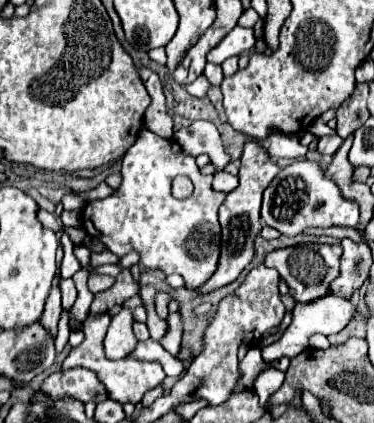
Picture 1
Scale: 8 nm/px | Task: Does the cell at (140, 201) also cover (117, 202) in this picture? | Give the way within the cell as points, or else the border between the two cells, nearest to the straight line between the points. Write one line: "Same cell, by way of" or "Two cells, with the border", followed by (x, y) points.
Same cell, by way of (128, 200)

